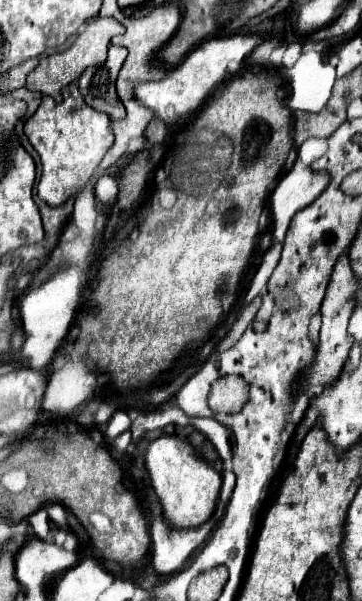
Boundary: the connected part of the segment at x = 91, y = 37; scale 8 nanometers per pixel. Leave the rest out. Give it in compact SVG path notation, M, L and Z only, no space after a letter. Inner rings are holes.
M94 17L86 29L80 33L80 37L60 55L48 55L44 59L40 59L38 67L34 71L30 71L28 75L28 81L26 81L26 87L30 91L40 91L42 95L50 95L54 97L56 101L62 101L62 89L76 81L82 71L90 65L100 65L102 61L106 61L106 51L110 47L110 39L114 35L122 35L124 27L116 21L116 19L110 19L110 17Z

